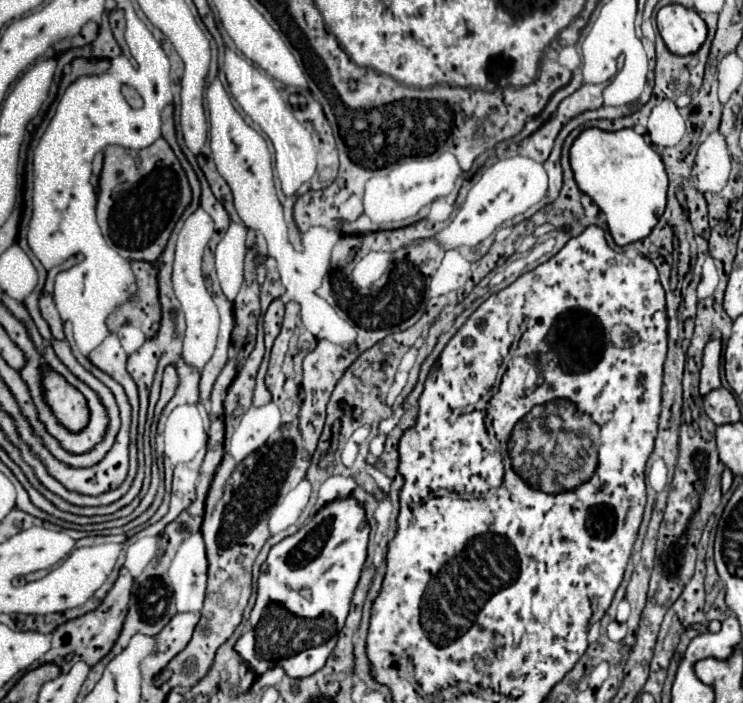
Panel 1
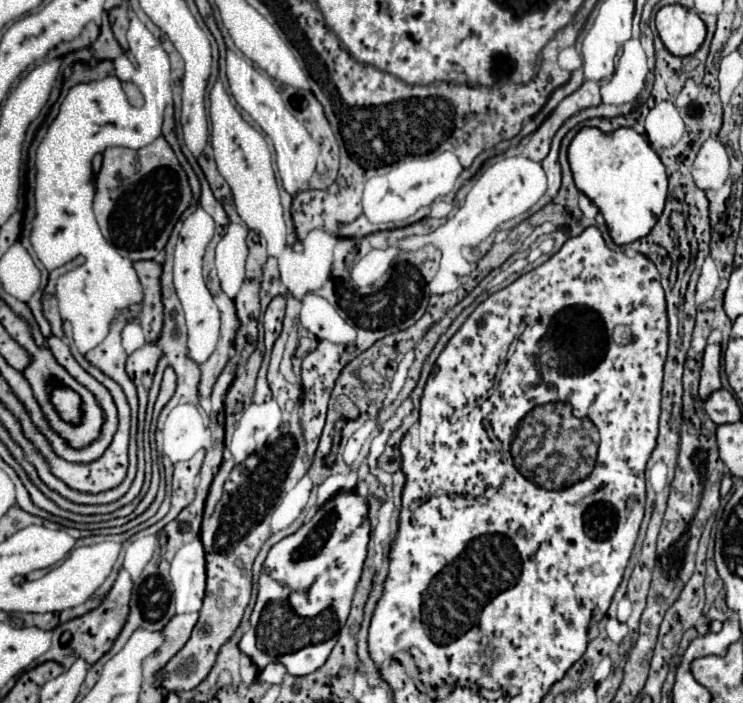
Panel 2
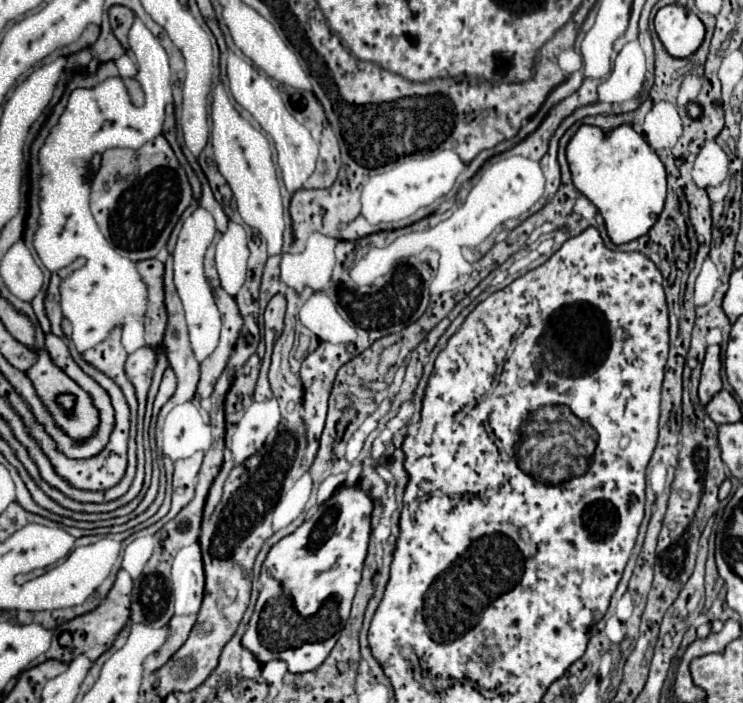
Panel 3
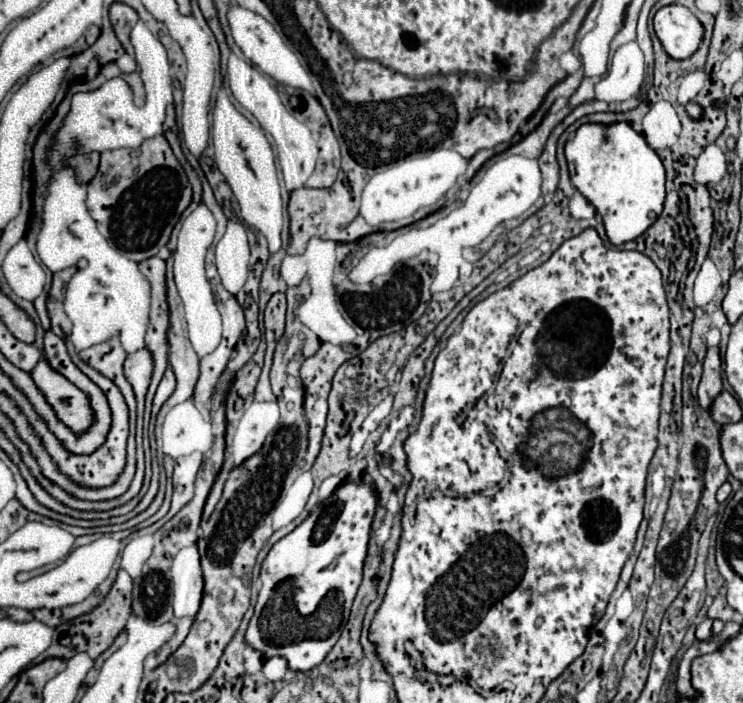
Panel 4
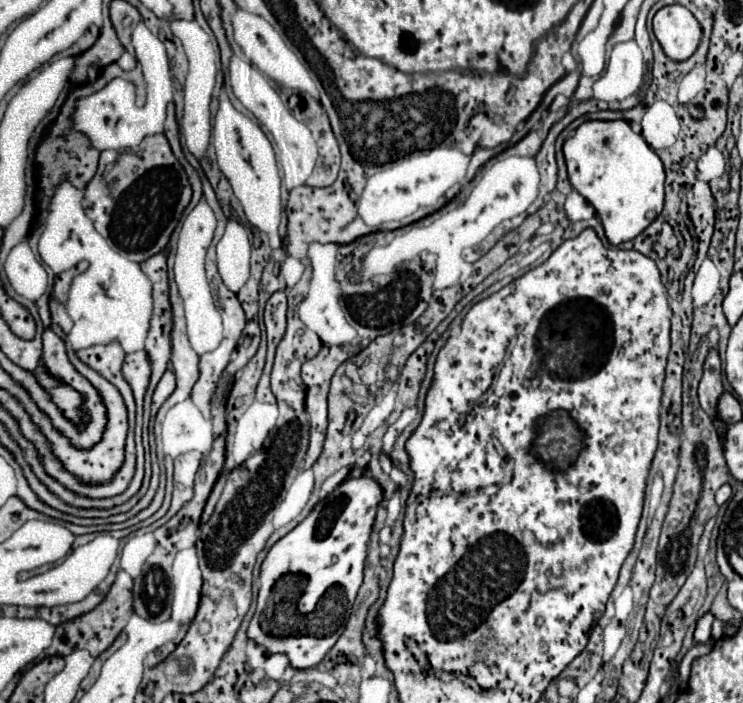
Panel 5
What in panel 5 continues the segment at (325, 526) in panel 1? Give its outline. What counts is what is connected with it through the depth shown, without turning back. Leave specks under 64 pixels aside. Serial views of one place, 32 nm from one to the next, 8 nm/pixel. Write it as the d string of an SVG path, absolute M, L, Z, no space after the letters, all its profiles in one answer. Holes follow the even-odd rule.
M348 478L270 548L260 570L262 586L256 614L248 626L248 640L264 646L268 656L286 654L296 670L308 670L322 662L340 638L362 584L366 544L380 500L382 490L376 480Z

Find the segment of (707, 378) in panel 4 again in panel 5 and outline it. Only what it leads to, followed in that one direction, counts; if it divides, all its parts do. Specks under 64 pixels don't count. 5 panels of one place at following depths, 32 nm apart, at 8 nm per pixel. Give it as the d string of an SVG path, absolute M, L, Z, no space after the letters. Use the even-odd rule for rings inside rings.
M712 348L712 350L708 352L706 362L704 362L704 376L702 376L700 386L698 386L700 406L702 406L704 412L708 412L712 418L714 418L716 400L720 398L722 392L724 392L724 388L722 388L722 366L720 366L720 358L718 358L718 350Z

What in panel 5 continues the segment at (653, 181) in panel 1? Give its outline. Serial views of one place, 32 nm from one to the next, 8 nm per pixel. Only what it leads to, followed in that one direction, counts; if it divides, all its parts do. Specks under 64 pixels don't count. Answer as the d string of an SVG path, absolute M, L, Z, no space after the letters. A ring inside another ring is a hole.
M584 122L576 134L564 142L564 158L574 190L596 208L610 244L618 246L634 240L662 212L664 166L642 134L636 134L628 122Z

